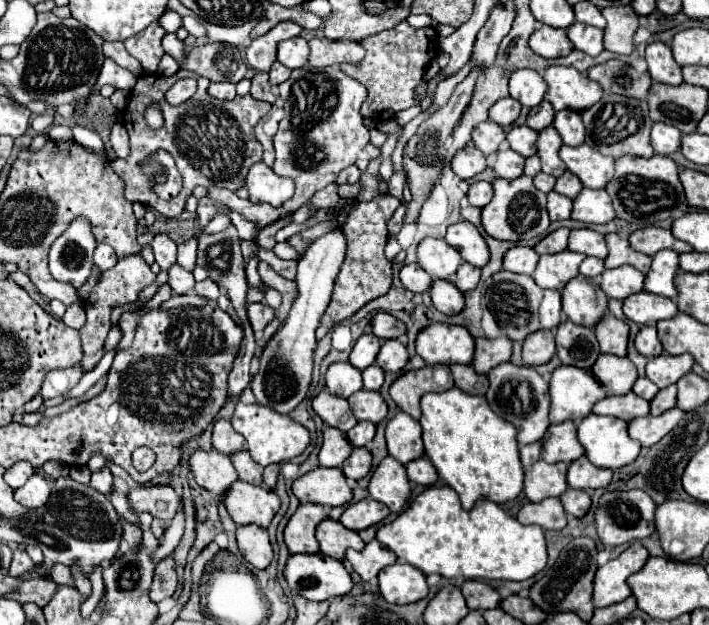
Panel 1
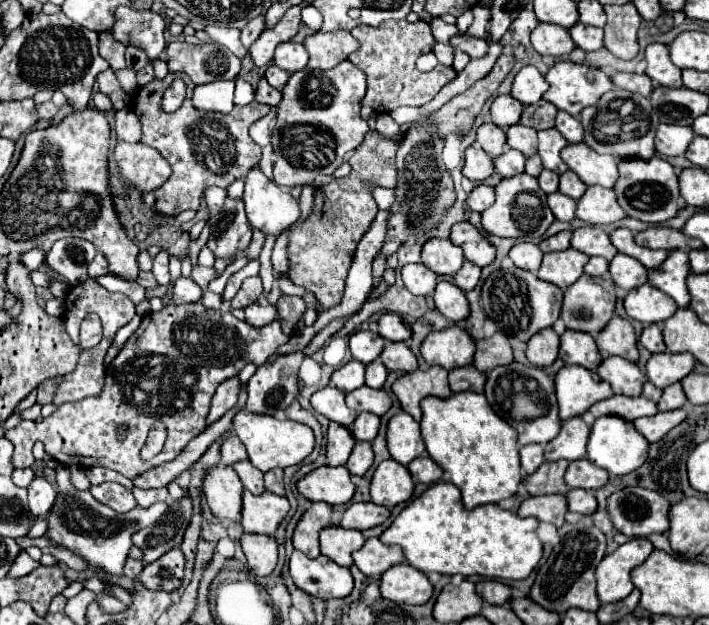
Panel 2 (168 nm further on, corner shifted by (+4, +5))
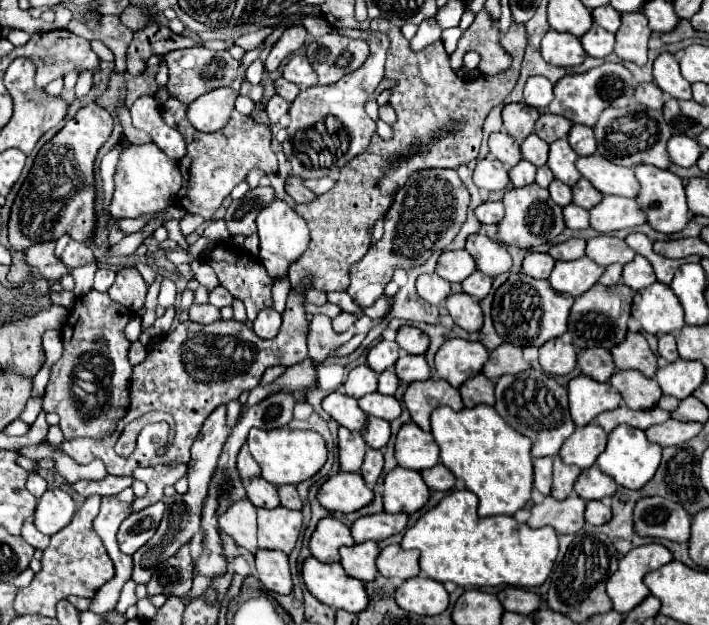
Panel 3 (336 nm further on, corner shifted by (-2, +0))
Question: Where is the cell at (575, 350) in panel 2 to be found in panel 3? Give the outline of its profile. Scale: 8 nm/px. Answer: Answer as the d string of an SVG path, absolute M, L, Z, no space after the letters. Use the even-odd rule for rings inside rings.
M591 347L591 349L583 349L579 353L577 359L579 369L583 371L583 375L595 379L595 381L609 381L611 375L617 371L613 357L607 349L599 349L599 347Z

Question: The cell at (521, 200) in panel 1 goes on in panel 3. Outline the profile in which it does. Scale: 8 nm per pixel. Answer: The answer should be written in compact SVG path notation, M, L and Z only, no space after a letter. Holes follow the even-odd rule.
M537 183L527 185L523 189L507 191L503 197L503 205L505 205L505 217L497 225L497 229L499 229L499 241L505 245L515 245L521 249L539 247L543 243L551 243L565 229L561 207L555 205L549 197L549 191L539 187Z

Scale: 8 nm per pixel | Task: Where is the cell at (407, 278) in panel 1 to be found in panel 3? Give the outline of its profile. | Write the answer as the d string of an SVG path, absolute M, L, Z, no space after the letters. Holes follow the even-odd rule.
M437 273L433 275L419 275L417 279L417 293L431 305L439 305L451 293L451 285L441 279Z

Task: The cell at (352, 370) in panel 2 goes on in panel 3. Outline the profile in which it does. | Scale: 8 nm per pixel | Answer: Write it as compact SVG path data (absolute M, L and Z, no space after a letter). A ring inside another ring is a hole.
M359 365L349 373L349 377L343 385L345 393L355 399L361 399L363 395L375 393L377 391L377 377L379 375L369 365Z

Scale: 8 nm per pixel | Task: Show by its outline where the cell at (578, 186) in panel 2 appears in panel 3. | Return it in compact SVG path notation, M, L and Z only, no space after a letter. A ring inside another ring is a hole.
M581 177L573 187L573 203L583 209L593 209L599 199L603 199L603 193L599 193L585 177Z

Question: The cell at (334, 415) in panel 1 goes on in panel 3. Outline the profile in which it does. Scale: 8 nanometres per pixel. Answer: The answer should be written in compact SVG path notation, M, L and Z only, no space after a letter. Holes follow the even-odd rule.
M333 391L329 393L325 399L323 399L323 409L341 425L341 427L347 427L351 431L359 431L365 421L367 421L367 415L361 411L361 407L357 405L357 399L351 399L349 395L343 395L339 391Z

